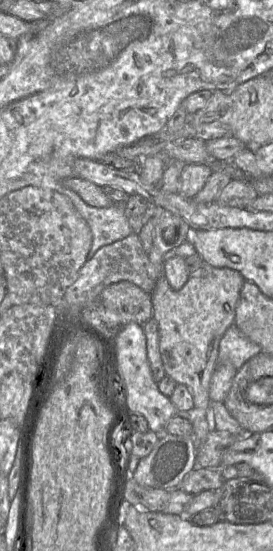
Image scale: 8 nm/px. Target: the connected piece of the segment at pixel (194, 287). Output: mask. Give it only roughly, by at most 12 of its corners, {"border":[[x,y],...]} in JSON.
{"border":[[204,262],[152,292],[166,375],[210,405],[244,278]]}

